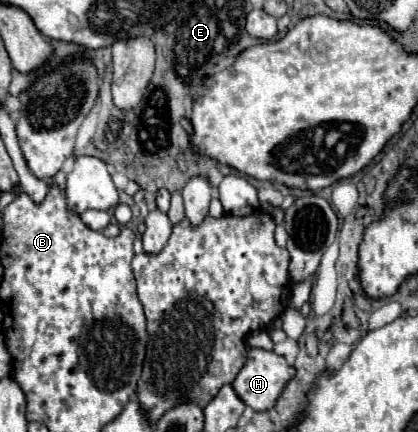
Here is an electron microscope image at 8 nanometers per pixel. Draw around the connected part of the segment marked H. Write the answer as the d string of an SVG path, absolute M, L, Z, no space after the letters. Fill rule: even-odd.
M250 348L246 366L232 382L238 398L252 410L268 410L278 400L284 384L294 376L294 368L270 350Z

